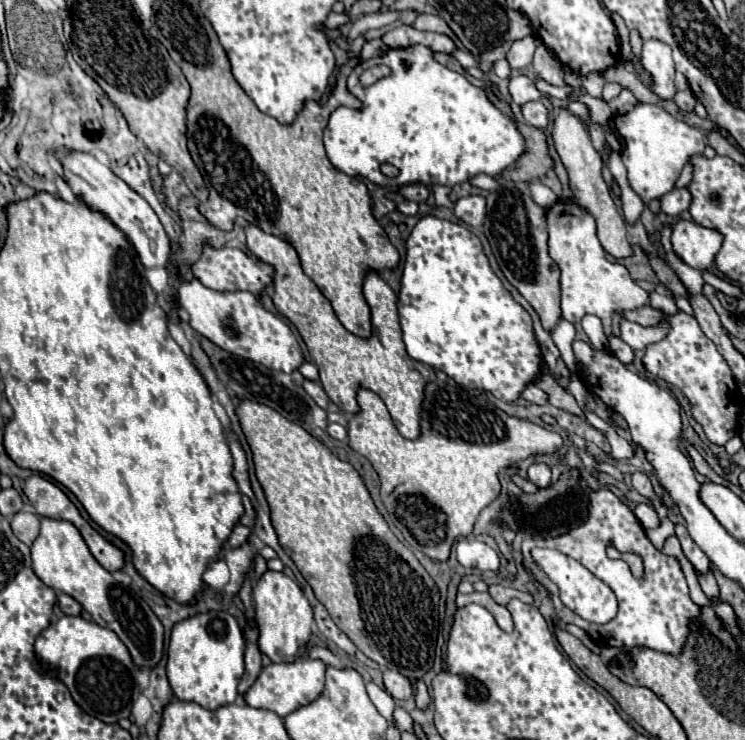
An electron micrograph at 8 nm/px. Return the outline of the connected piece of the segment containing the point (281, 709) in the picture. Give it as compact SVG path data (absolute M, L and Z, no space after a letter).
M295 660L295 662L281 662L269 664L261 670L255 684L245 692L245 704L253 708L265 708L275 712L277 716L285 718L289 712L313 702L325 684L325 664L321 660Z

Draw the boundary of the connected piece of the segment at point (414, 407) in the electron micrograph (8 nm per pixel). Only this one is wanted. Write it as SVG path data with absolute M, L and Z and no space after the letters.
M249 224L247 226L247 246L249 250L263 262L275 266L275 296L273 302L289 322L295 324L313 362L319 368L321 384L327 396L349 414L359 412L357 404L357 390L367 388L381 396L387 404L391 418L401 432L403 438L415 440L421 434L421 404L425 386L435 380L435 370L423 362L411 360L407 350L403 348L403 332L399 328L399 314L397 314L397 296L395 292L381 280L377 272L369 272L363 284L365 300L371 308L373 320L373 336L369 340L361 340L345 330L345 326L335 316L329 300L321 294L321 290L313 284L313 280L303 272L299 264L299 256L291 244L277 236L265 234L261 228Z

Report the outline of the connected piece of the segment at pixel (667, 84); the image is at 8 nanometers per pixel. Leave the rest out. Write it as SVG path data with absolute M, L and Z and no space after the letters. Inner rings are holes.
M643 42L641 54L643 68L651 74L651 90L661 100L671 100L675 96L675 68L671 58L671 48L663 42Z

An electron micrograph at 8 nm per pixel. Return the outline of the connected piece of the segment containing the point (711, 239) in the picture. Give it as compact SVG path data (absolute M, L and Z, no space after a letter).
M679 220L671 234L671 246L673 252L691 268L695 270L707 270L717 252L721 250L721 234L709 228L703 228L695 222Z

